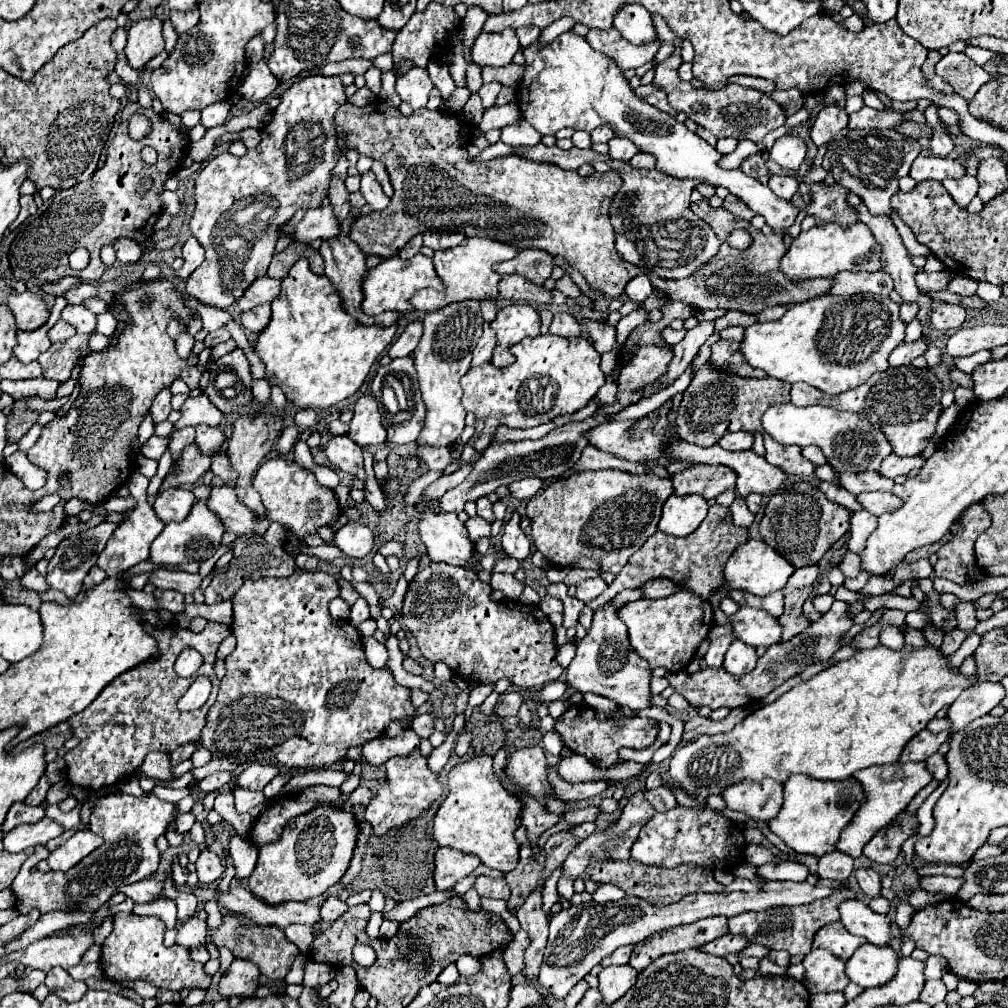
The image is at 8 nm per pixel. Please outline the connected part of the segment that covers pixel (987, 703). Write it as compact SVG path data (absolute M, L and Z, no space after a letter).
M975 680L951 704L951 708L947 712L947 718L951 722L949 732L959 732L975 718L989 714L989 710L995 708L1003 700L1003 696L1005 696L1005 688L1001 684Z

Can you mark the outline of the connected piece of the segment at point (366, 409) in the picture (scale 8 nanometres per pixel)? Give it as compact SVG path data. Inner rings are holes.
M361 396L355 404L355 416L349 424L347 436L361 448L377 446L387 440L387 432L381 424L377 402L371 396Z

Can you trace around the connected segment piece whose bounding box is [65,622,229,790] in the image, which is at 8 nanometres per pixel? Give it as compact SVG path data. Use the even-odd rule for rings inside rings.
M147 622L145 630L157 640L159 656L149 658L141 666L119 674L111 684L101 690L101 694L93 700L89 708L67 720L73 736L79 738L79 746L65 754L66 776L73 786L81 786L85 790L115 786L131 778L151 750L171 754L183 744L199 742L207 710L211 708L219 692L219 678L213 672L215 652L221 640L229 634L229 628L217 622L207 622L203 632L193 634L191 630L179 628L177 624L151 626ZM183 648L197 648L197 652L203 654L203 666L191 678L181 678L173 670L173 664ZM197 676L207 676L211 680L213 692L209 700L193 712L177 710L177 700L185 694L185 690L193 684Z

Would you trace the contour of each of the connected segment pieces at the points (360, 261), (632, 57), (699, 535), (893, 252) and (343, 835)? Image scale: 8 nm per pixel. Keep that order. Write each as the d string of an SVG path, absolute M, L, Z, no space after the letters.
M337 236L337 238L331 238L331 240L323 240L323 246L321 246L321 256L325 260L325 276L333 282L333 288L337 290L339 298L341 298L341 304L343 304L343 310L353 316L355 320L359 320L359 324L363 326L369 326L369 324L377 324L381 328L387 328L387 326L393 326L393 324L401 324L405 314L399 314L399 312L385 312L385 314L379 314L379 316L367 316L361 312L361 302L363 300L363 293L361 290L363 281L363 272L367 272L367 266L365 266L365 254L361 252L361 248L351 242L349 238L343 238L343 236Z
M591 28L587 32L585 40L591 44L591 48L595 48L597 52L603 52L611 60L615 60L619 70L637 68L637 66L643 66L645 62L651 62L655 52L661 46L659 40L651 42L651 44L635 46L635 44L627 42L623 36L619 36L619 32L615 28L611 28L611 30Z
M711 506L707 518L701 522L701 526L691 534L691 536L683 536L683 538L675 538L669 536L661 530L657 530L631 558L629 562L623 566L623 570L615 576L613 584L593 602L589 602L589 608L597 608L603 602L611 600L615 594L619 594L625 588L639 588L641 584L645 584L647 580L653 578L669 578L677 584L683 584L687 590L691 590L693 594L701 596L703 600L709 598L709 594L713 594L717 588L721 588L723 584L723 568L725 562L729 560L731 552L737 548L739 542L745 542L749 538L745 528L735 528L731 522L731 510L725 506Z
M861 204L861 206L857 206L857 208L859 208L859 220L871 228L875 240L877 240L879 246L881 246L881 270L883 270L883 272L889 272L889 276L891 276L893 282L895 282L895 290L899 292L899 296L903 298L903 302L907 302L907 304L917 304L917 306L919 306L917 320L925 326L927 316L929 316L929 312L931 312L931 308L933 308L933 300L931 300L927 294L923 294L923 292L919 292L919 290L915 288L913 276L915 276L917 268L913 266L911 258L907 256L907 250L905 250L905 246L901 244L901 236L899 236L899 232L897 232L895 224L893 224L891 220L883 220L883 216L871 216L871 214L867 212L867 208L865 208L865 204Z
M315 806L313 810L295 816L283 828L279 840L263 844L259 848L259 858L249 880L249 890L269 904L307 900L323 894L331 884L347 872L353 850L357 846L359 822L353 810Z

